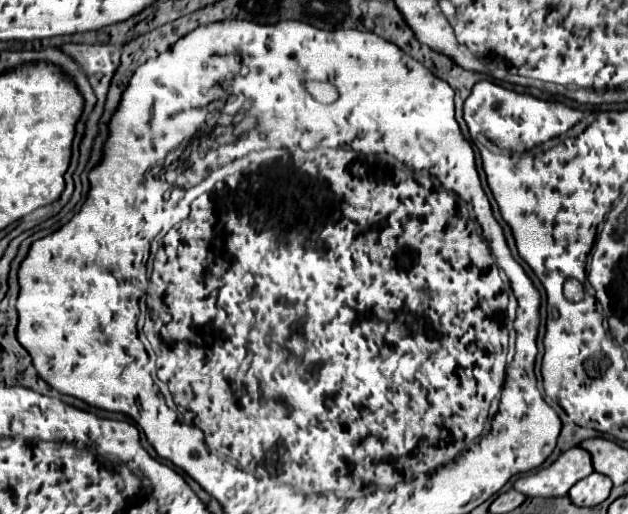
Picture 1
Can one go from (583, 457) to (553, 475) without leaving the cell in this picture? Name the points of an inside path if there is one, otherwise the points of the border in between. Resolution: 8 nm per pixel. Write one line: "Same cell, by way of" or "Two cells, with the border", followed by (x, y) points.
Same cell, by way of (563, 460)

